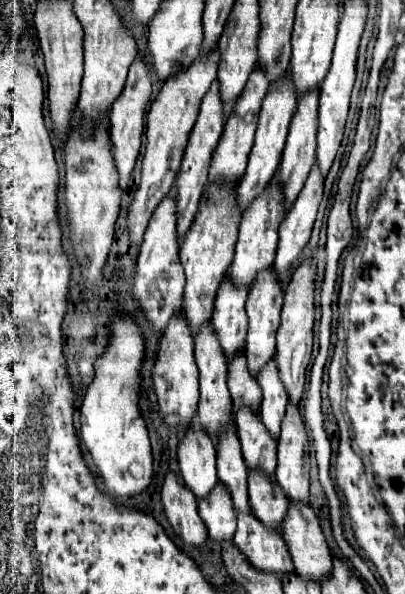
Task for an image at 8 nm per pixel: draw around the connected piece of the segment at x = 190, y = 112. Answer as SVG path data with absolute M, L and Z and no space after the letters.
M216 45L216 51L208 55L208 59L196 59L196 63L184 67L180 75L168 77L168 81L162 83L162 89L158 97L152 101L150 111L148 111L148 121L146 121L146 135L148 135L148 145L146 145L146 155L142 159L142 181L140 187L136 189L134 201L130 203L128 209L128 229L130 229L130 241L140 245L142 235L148 227L148 221L158 207L158 203L170 193L176 171L180 169L180 159L184 157L184 147L188 143L188 135L196 123L198 111L202 97L210 89L212 81L216 79L216 67L220 63L220 49Z

